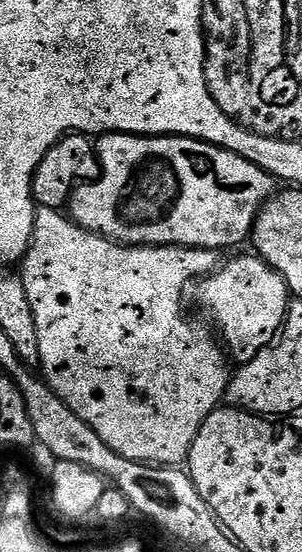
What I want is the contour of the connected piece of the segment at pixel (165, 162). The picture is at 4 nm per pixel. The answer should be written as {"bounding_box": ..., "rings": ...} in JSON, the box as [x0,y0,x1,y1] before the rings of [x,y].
{"bounding_box":[67,133,275,251],"rings":[[[106,133],[96,142],[97,158],[101,161],[101,175],[95,181],[79,185],[72,197],[69,198],[67,213],[81,228],[99,234],[108,241],[115,241],[118,245],[182,245],[185,249],[211,249],[222,251],[237,245],[240,241],[250,240],[253,225],[265,202],[275,192],[275,178],[251,163],[246,157],[239,156],[217,145],[208,145],[206,141],[196,141],[193,137],[175,137],[172,135],[134,135],[131,133]]]}

